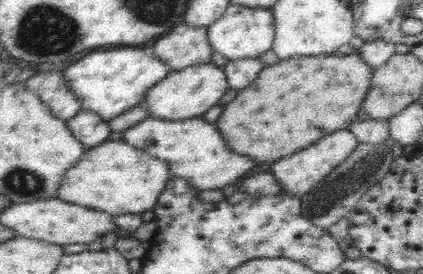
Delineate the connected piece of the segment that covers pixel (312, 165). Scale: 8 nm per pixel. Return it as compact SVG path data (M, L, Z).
M346 128L336 130L336 132L328 134L326 138L316 140L312 146L296 152L288 158L280 158L278 162L274 162L270 166L269 172L280 183L284 193L303 195L313 186L316 186L329 172L332 172L345 158L348 158L348 155L352 154L358 143L356 137Z

